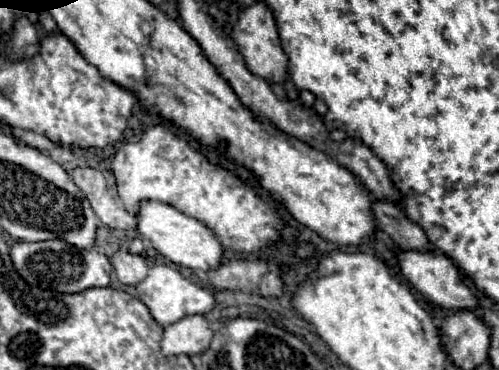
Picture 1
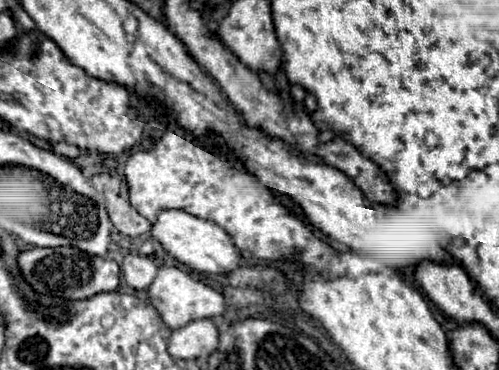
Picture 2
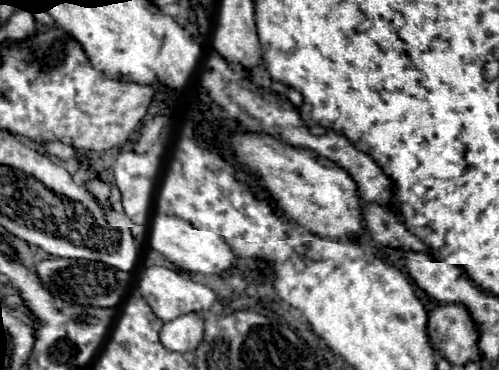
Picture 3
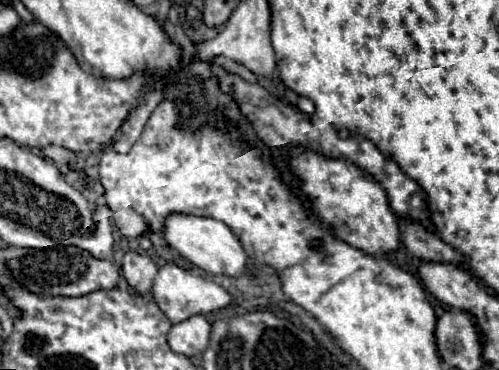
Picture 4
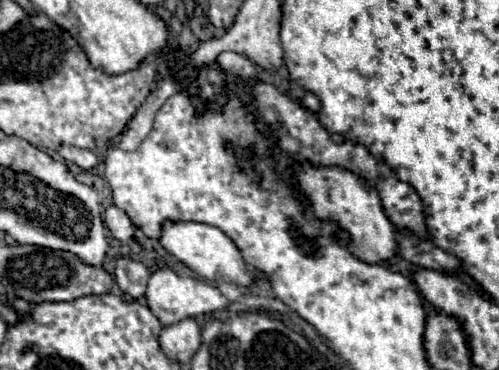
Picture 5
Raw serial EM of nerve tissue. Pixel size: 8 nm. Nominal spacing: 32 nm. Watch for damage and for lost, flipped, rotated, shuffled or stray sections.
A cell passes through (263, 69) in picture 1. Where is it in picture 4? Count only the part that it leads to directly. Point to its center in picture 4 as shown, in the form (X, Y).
(247, 40)

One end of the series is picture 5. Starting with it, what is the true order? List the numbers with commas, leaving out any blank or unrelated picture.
5, 4, 3, 2, 1

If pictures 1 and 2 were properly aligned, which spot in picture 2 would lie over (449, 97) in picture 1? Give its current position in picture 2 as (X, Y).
(437, 95)

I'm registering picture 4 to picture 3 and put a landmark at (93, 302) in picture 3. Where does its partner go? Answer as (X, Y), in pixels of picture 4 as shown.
(64, 289)

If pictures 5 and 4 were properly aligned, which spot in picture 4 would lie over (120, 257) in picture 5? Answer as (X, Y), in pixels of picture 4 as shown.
(128, 254)

